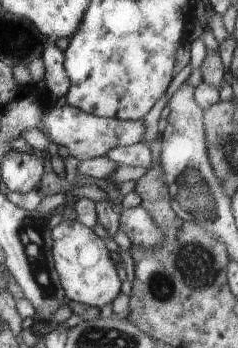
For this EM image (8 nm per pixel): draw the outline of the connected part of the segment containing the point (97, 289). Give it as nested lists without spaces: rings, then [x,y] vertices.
[[[68,219],[52,230],[52,239],[53,266],[69,302],[101,309],[121,294],[121,280],[117,276],[111,254],[105,248],[105,240],[95,236],[93,229],[79,221]]]

